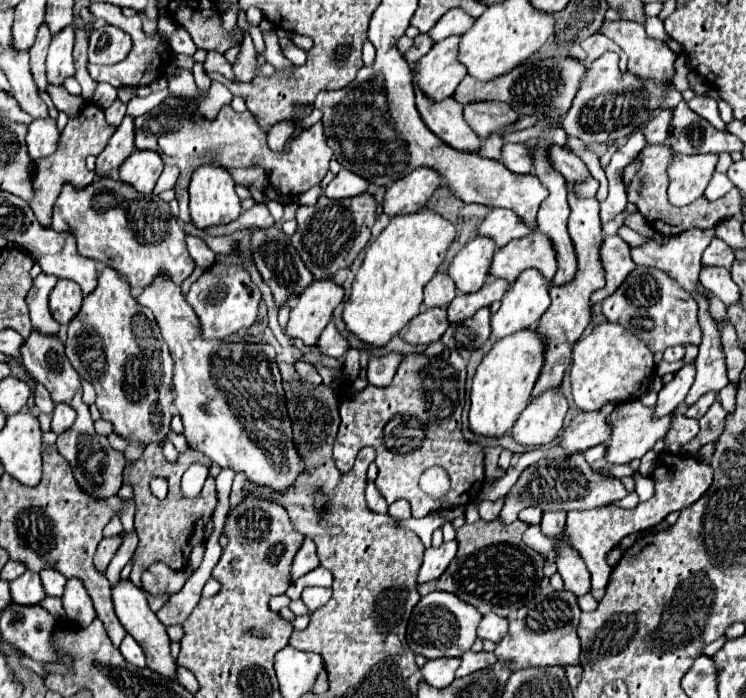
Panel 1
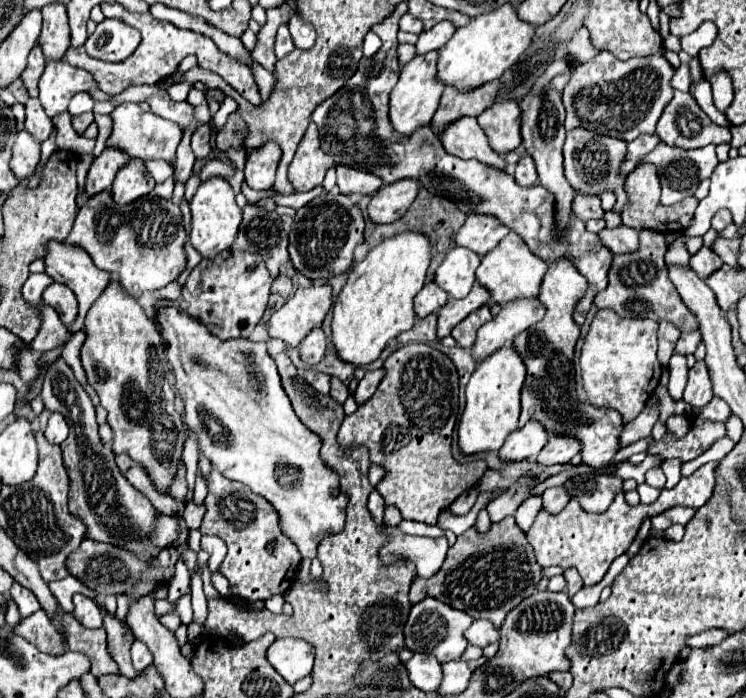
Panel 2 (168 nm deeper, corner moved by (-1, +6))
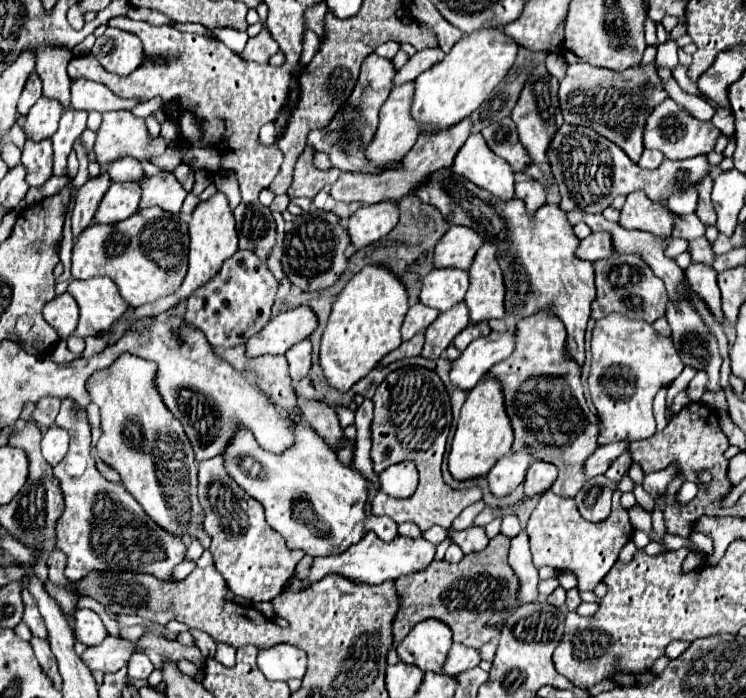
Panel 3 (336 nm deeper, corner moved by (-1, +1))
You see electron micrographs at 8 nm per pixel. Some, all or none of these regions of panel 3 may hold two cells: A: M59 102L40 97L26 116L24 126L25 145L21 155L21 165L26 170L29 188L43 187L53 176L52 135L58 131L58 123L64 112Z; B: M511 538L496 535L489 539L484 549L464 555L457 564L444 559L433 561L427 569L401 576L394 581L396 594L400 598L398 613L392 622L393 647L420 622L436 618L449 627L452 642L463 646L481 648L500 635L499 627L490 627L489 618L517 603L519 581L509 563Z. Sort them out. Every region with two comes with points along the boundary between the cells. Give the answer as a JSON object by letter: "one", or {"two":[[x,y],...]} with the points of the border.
{"A":{"two":[[50,139],[46,138],[40,141],[28,139],[25,141]]},"B":"one"}

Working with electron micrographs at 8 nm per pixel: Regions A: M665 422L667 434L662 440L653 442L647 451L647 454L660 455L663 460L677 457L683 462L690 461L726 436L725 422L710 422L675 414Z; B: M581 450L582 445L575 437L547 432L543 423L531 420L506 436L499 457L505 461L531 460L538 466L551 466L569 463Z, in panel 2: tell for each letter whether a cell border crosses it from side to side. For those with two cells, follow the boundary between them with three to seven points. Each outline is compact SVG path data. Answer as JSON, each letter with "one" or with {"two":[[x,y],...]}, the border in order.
{"A":{"two":[[687,419],[690,421],[690,424],[685,435],[674,437],[670,433],[667,434]]},"B":{"two":[[549,432],[545,444],[534,457],[534,460]]}}

